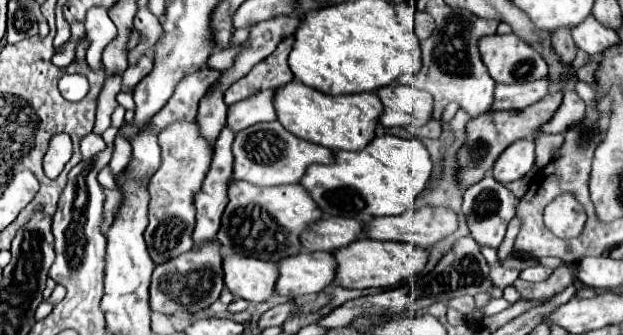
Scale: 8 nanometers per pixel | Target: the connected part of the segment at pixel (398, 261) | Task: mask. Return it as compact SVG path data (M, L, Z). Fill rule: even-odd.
M361 237L351 245L335 251L335 259L337 259L337 277L335 277L337 285L347 289L367 289L367 287L389 289L409 277L419 275L427 265L429 251L415 247L411 243L375 241L369 237Z

